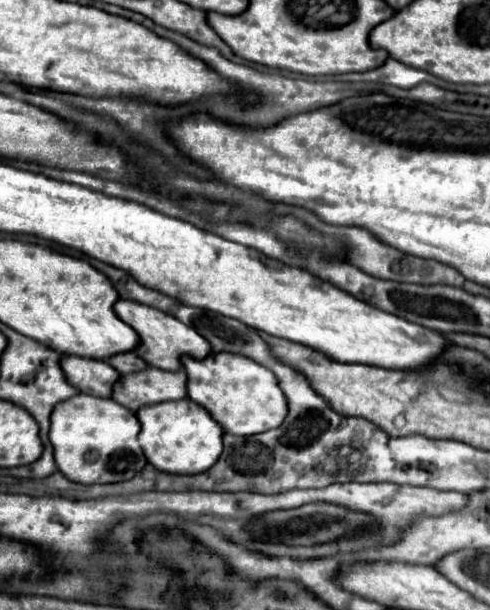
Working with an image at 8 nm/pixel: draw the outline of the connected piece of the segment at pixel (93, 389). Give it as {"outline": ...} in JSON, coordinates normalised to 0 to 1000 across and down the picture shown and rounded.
{"outline":[[[122,580],[122,590],[135,623],[147,626],[163,643],[208,652],[224,649],[224,630],[233,630],[241,610],[229,607],[229,600],[216,600],[212,590],[143,584],[143,580]]]}

